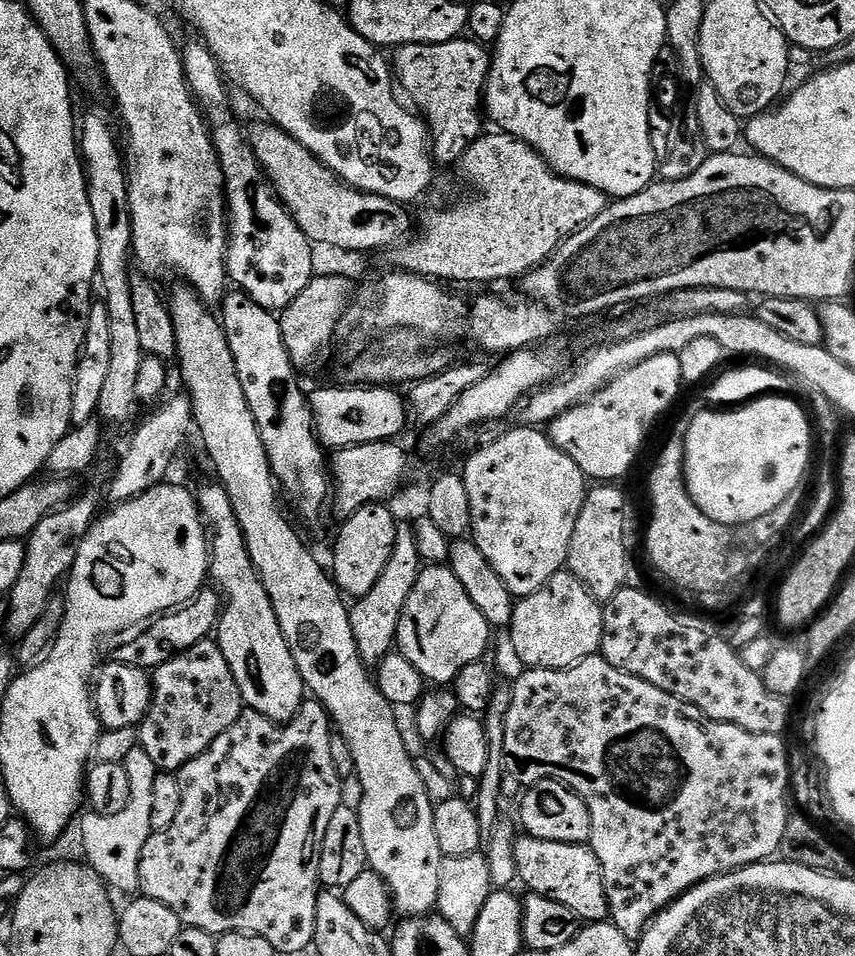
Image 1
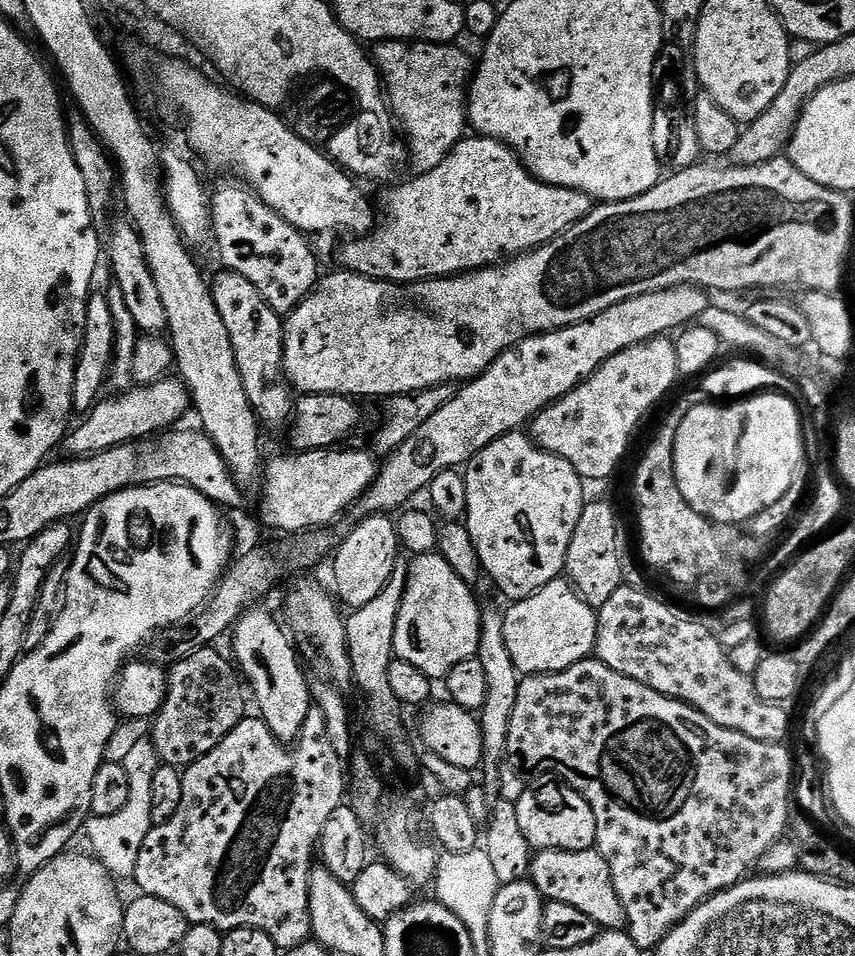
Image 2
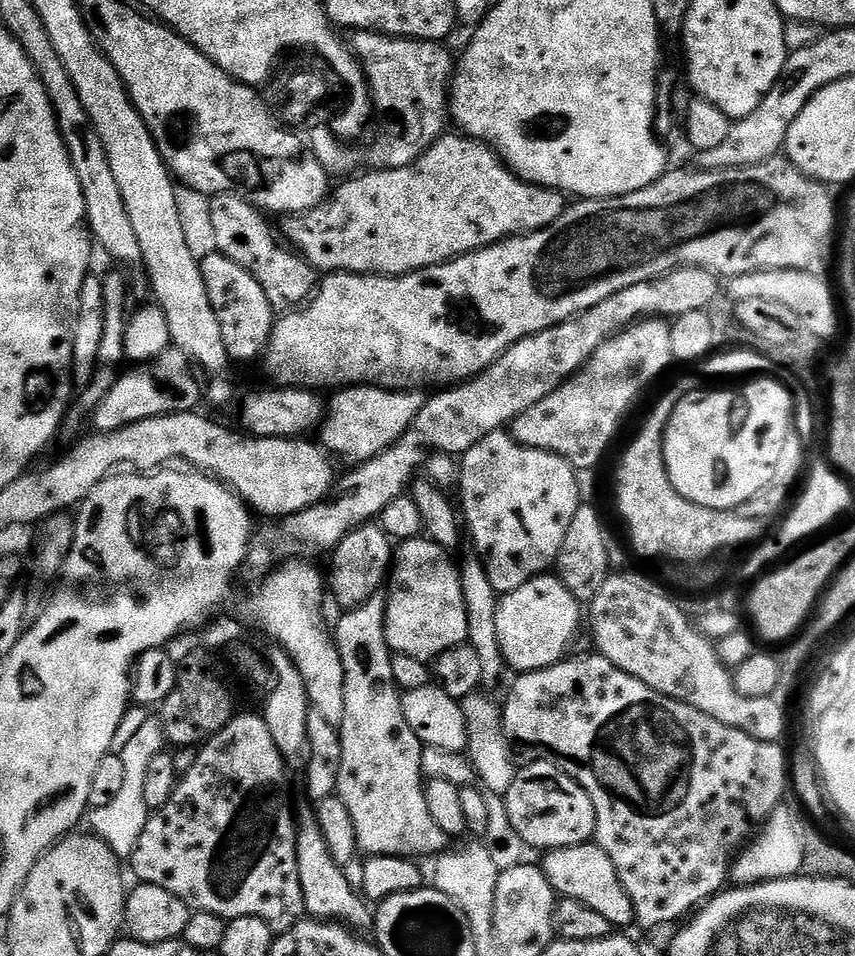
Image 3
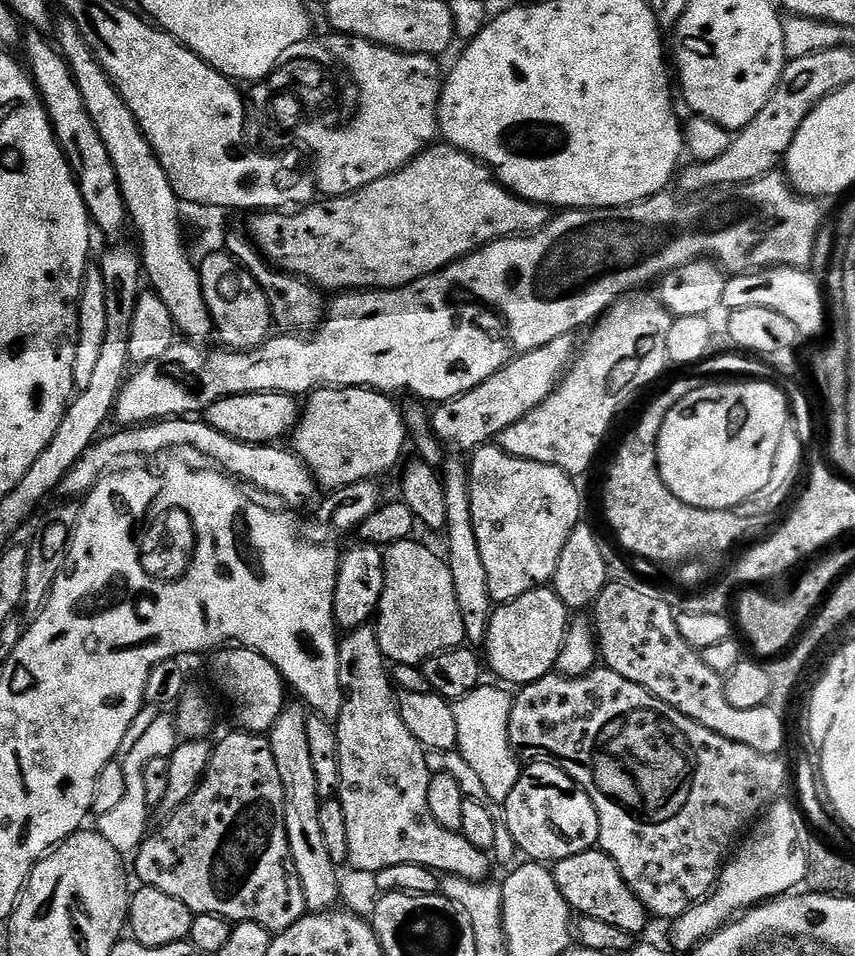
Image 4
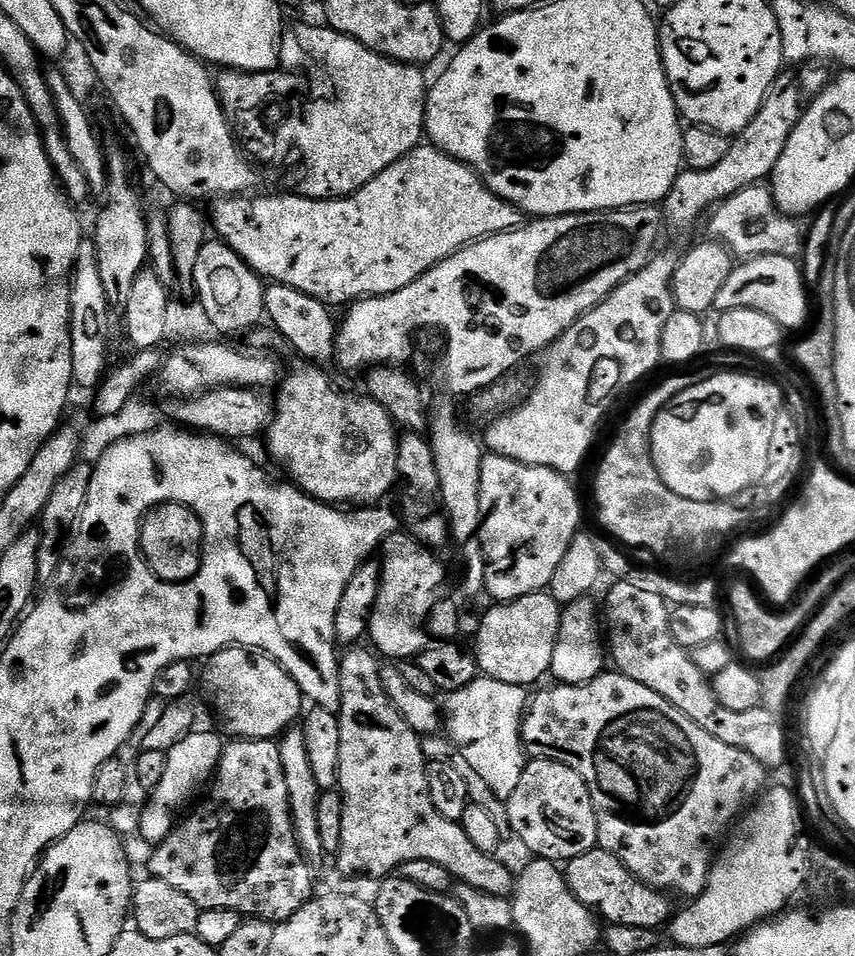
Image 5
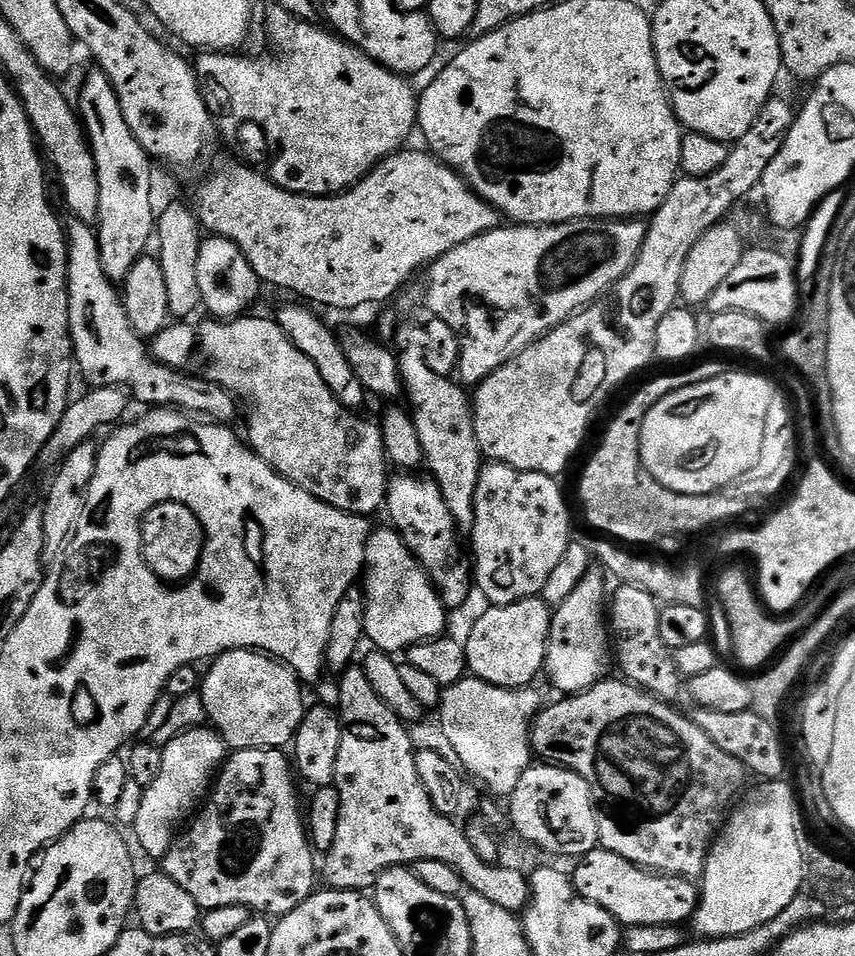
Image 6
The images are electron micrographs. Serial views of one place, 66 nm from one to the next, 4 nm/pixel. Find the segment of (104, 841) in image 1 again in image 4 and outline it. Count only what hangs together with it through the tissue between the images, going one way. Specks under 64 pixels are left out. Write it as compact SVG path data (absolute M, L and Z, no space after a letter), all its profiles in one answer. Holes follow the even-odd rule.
M161 714L148 727L147 732L139 739L139 743L122 757L124 765L124 773L126 774L126 794L122 797L122 802L118 802L118 806L114 806L114 810L110 810L106 814L96 816L94 822L95 831L100 833L102 838L106 838L106 842L110 842L110 846L114 846L114 850L118 850L122 854L135 853L136 849L144 842L145 836L149 835L148 815L150 809L146 802L146 782L142 779L146 762L154 762L154 758L168 758L172 751L176 748L178 737L176 734L176 722L171 715Z

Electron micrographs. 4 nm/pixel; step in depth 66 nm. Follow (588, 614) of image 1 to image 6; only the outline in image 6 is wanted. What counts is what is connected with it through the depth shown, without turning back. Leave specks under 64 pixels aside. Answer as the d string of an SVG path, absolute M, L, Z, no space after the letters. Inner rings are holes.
M543 598L519 600L513 604L498 604L485 607L485 612L472 624L468 640L463 641L468 659L468 672L473 677L506 688L527 688L536 675L543 673L548 659L548 635L552 629L553 609Z

